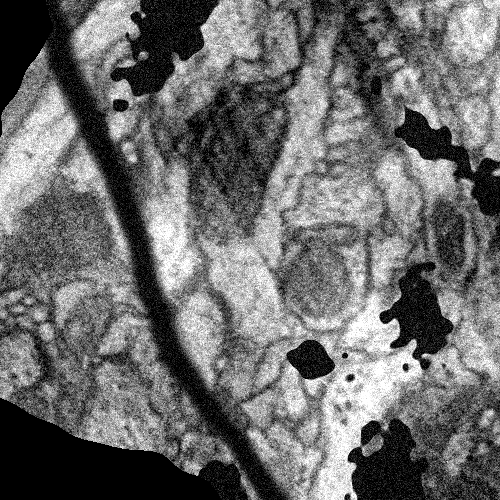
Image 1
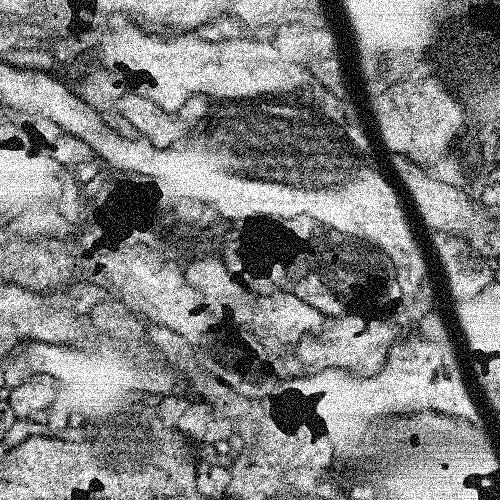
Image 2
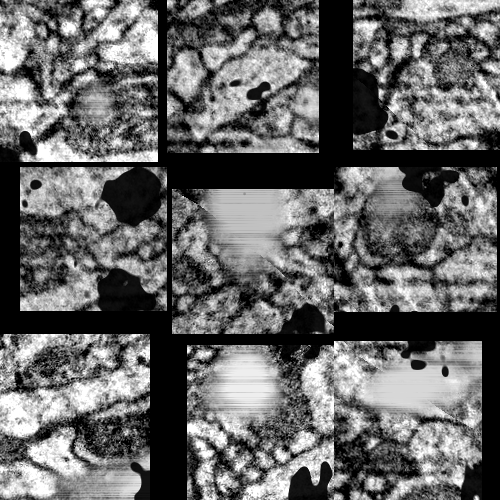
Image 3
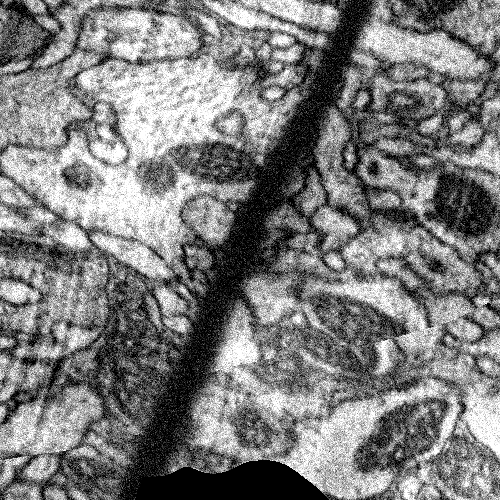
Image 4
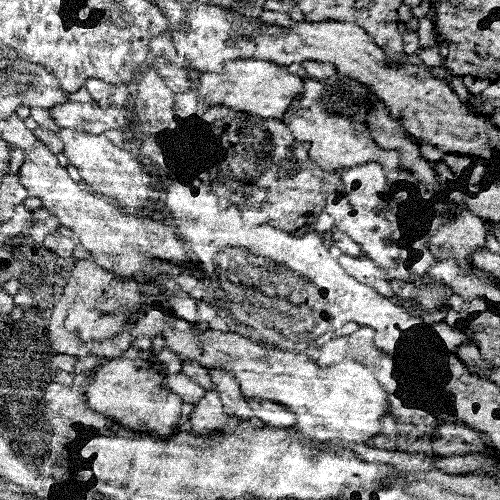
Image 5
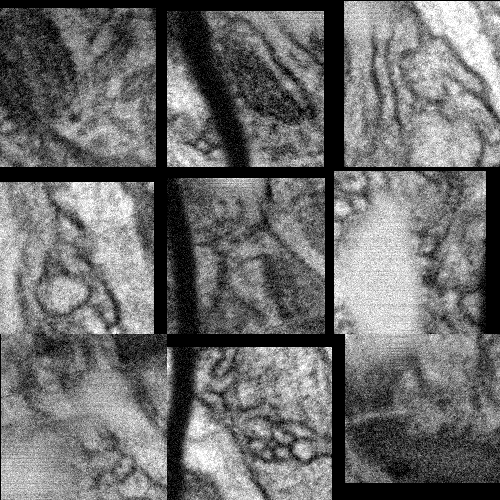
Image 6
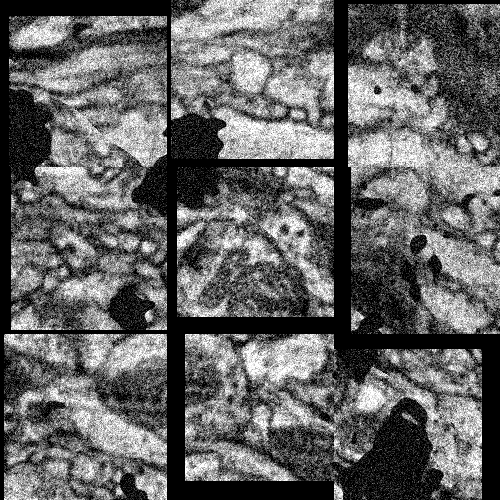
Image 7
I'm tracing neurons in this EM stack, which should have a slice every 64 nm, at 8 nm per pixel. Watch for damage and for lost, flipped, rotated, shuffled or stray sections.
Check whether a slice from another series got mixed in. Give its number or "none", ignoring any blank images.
4

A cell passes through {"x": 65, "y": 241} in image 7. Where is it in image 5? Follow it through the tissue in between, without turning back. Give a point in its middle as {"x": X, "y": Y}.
{"x": 390, "y": 249}

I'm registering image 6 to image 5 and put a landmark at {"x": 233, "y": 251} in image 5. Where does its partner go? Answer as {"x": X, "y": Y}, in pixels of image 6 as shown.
{"x": 75, "y": 103}

